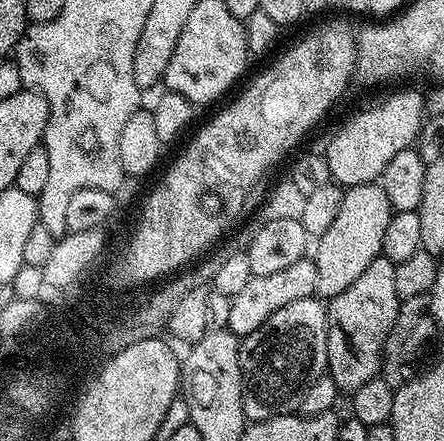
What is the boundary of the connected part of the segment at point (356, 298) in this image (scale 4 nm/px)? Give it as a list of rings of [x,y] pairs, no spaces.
[[[379,256],[365,267],[361,274],[341,295],[330,298],[326,302],[327,306],[327,367],[329,376],[333,383],[344,394],[350,395],[355,392],[361,383],[369,383],[369,379],[380,376],[383,364],[383,344],[393,327],[393,319],[397,319],[399,310],[399,296],[397,295],[397,271],[395,265],[389,259]]]

